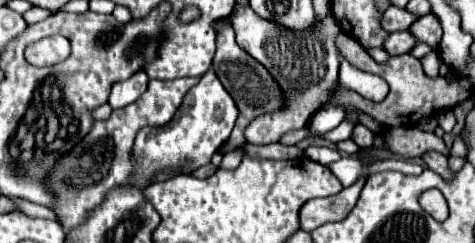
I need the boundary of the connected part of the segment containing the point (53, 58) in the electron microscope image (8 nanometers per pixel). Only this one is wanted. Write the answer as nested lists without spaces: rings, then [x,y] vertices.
[[[54,35],[52,39],[43,39],[37,44],[27,46],[25,57],[30,64],[41,67],[57,64],[69,56],[69,40],[61,35]]]

